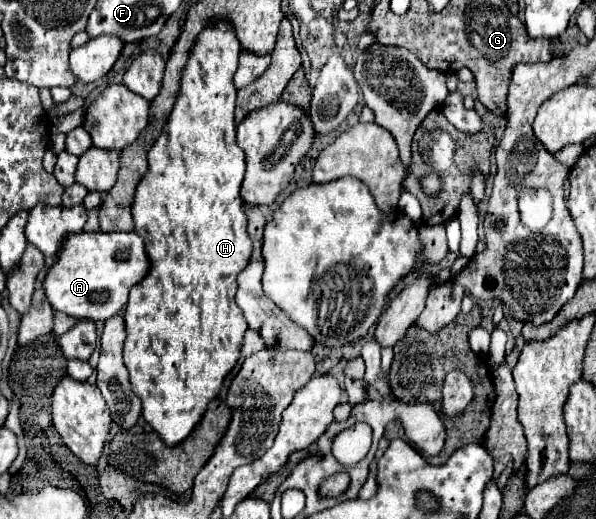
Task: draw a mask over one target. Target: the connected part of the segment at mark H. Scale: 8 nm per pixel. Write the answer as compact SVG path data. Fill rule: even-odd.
M216 20L214 26L204 28L190 52L186 70L182 70L180 92L172 114L162 136L148 152L150 166L132 202L136 234L144 238L152 266L148 276L130 290L130 300L124 310L124 364L130 372L132 390L142 400L144 420L168 446L186 440L202 420L208 402L218 396L226 374L238 362L248 330L244 314L234 300L238 288L236 278L252 256L252 240L246 232L248 222L240 198L244 150L236 144L234 122L236 88L232 78L238 68L238 58L240 46L232 24Z

